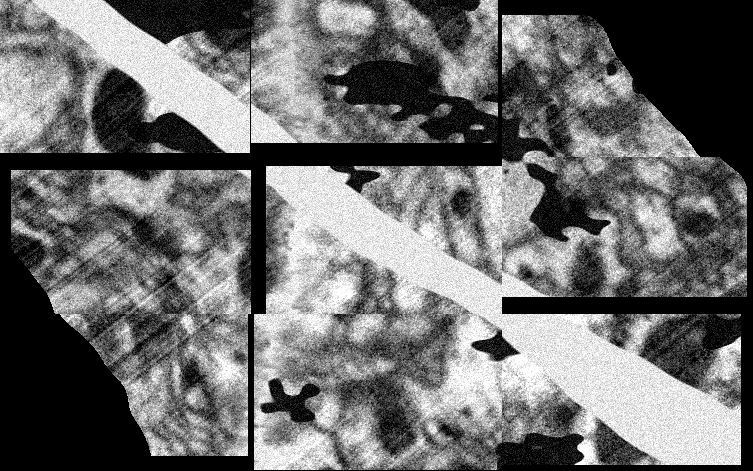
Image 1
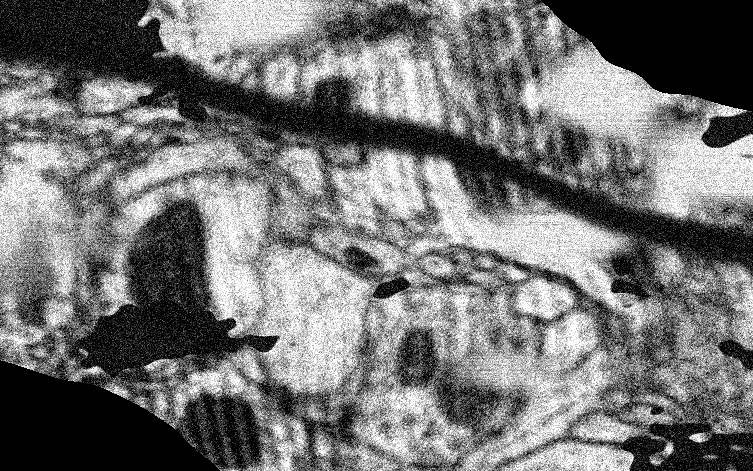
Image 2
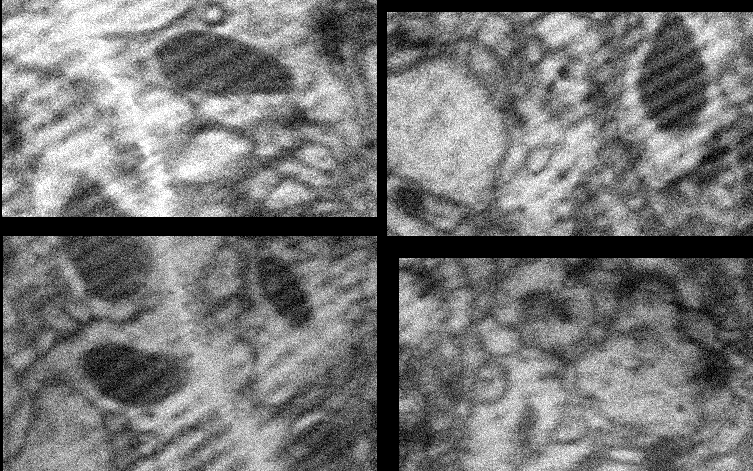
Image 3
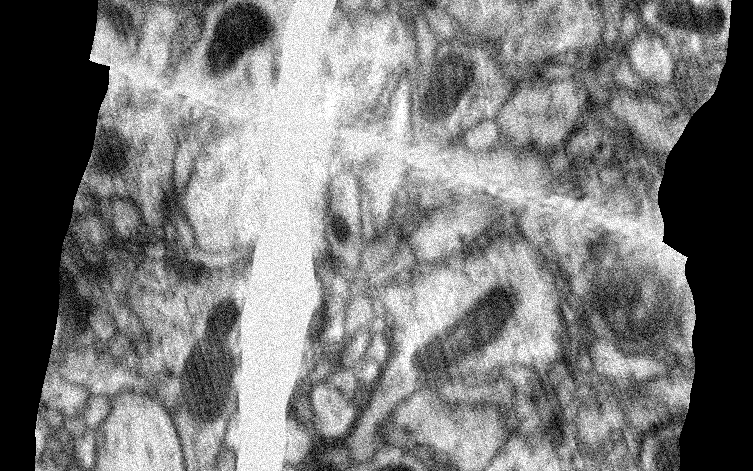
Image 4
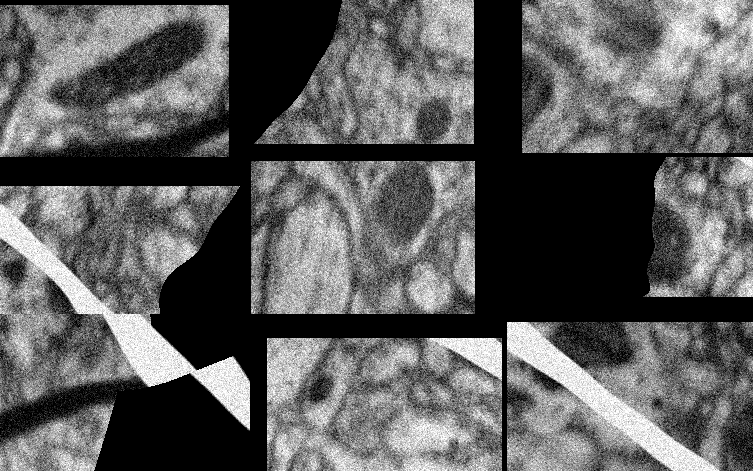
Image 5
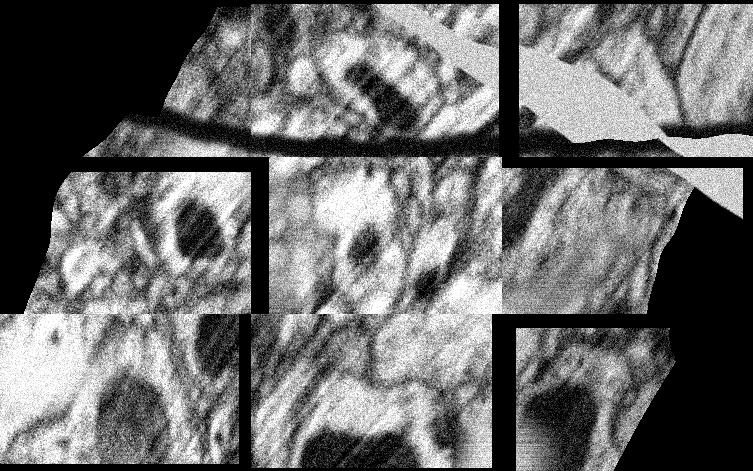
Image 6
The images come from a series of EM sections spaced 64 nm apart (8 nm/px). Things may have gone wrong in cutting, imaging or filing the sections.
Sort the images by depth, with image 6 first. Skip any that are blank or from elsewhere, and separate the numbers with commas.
6, 2, 5, 4, 1, 3

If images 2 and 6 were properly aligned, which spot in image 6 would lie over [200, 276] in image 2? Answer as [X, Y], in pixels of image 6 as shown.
[363, 444]

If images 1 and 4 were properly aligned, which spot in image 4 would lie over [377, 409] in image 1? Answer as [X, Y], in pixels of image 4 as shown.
[447, 102]

